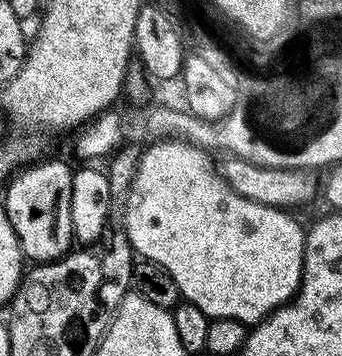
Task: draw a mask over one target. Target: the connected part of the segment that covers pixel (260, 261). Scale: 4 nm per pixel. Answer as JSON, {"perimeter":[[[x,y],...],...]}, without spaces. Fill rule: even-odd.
{"perimeter":[[[165,139],[149,144],[143,150],[137,164],[137,173],[133,175],[132,186],[129,187],[129,191],[122,201],[124,203],[122,228],[129,237],[129,243],[132,244],[133,250],[143,260],[151,261],[154,265],[160,265],[164,272],[174,279],[178,293],[184,296],[181,298],[187,304],[198,306],[210,319],[213,317],[229,317],[230,319],[238,319],[244,325],[251,327],[263,321],[273,309],[287,305],[295,297],[296,291],[300,287],[300,276],[304,274],[304,234],[306,229],[303,224],[300,226],[291,217],[291,212],[276,209],[273,205],[254,203],[250,199],[238,195],[238,191],[230,188],[227,181],[218,172],[217,166],[215,169],[208,157],[211,157],[209,150],[202,149],[198,145],[192,145],[189,141]]]}

